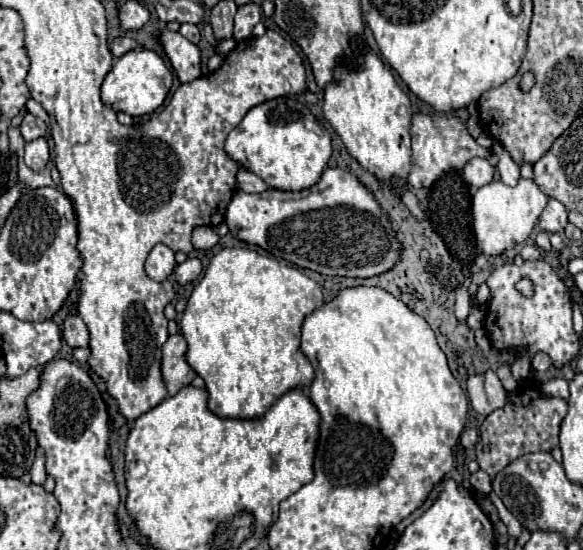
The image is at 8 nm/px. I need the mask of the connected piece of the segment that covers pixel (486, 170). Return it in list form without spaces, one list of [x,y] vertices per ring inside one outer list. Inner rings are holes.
[[[472,158],[466,166],[464,166],[464,180],[470,184],[470,186],[486,186],[490,184],[494,178],[494,168],[490,166],[488,160],[484,158]]]

